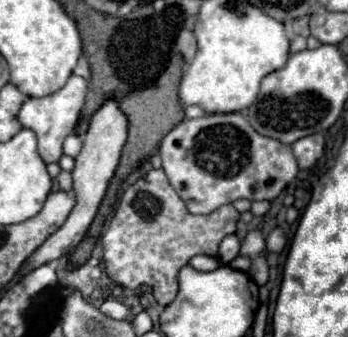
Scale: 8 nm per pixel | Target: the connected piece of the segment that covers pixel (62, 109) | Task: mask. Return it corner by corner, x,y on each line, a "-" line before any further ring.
71,75
63,89
47,97
29,97
23,93
21,125
35,131
39,141
39,155
45,163
55,163
63,155
63,141
79,121
79,113
85,105
85,93
87,93
87,81
77,75

